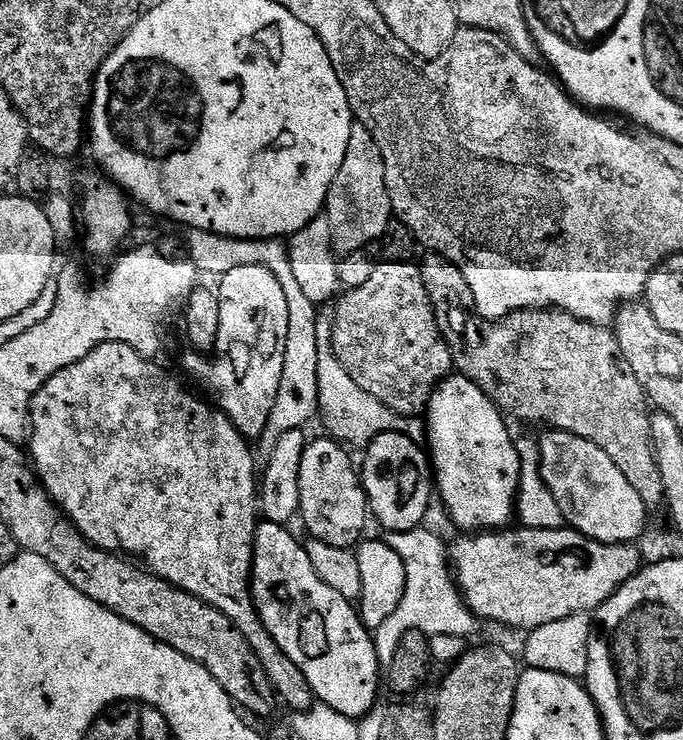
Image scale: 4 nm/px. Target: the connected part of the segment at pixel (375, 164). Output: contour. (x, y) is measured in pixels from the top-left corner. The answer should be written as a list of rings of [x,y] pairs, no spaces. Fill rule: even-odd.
[[[363,122],[353,123],[350,142],[346,142],[346,158],[328,191],[326,215],[330,222],[333,249],[341,257],[349,256],[379,241],[393,223],[394,213],[390,194],[386,190],[386,166],[378,142]]]

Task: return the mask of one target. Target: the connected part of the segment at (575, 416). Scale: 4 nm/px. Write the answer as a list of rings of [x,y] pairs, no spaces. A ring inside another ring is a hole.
[[[428,254],[425,257],[420,264],[422,282],[426,282],[426,294],[430,294],[440,333],[452,351],[455,371],[477,384],[505,417],[513,421],[533,420],[536,424],[548,424],[544,426],[586,438],[586,442],[594,442],[598,450],[606,450],[606,454],[614,458],[614,466],[626,474],[626,480],[634,486],[634,490],[638,490],[638,498],[642,498],[650,510],[656,510],[659,504],[661,507],[665,503],[664,487],[652,445],[650,401],[630,362],[626,362],[626,354],[622,354],[615,331],[574,318],[574,314],[569,312],[546,308],[531,309],[526,316],[528,325],[525,328],[493,326],[466,303],[470,296],[468,283],[466,278],[462,278],[458,266],[451,264],[444,256]]]

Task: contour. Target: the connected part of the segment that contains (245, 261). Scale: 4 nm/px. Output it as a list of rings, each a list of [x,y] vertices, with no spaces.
[[[191,228],[185,233],[184,241],[188,247],[189,259],[196,263],[199,273],[214,274],[213,277],[218,278],[241,266],[262,266],[274,273],[286,293],[286,306],[290,306],[290,330],[286,330],[286,358],[282,366],[282,382],[278,386],[278,398],[274,402],[274,410],[270,410],[266,430],[258,438],[258,448],[260,444],[264,454],[271,454],[274,446],[278,446],[278,441],[282,439],[282,434],[290,434],[290,430],[299,428],[307,429],[308,423],[317,419],[320,410],[316,321],[318,306],[310,302],[302,286],[298,286],[287,243],[281,239],[236,239],[233,236]]]

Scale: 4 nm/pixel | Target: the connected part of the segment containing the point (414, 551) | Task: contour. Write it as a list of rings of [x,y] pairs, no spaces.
[[[421,526],[409,532],[388,532],[386,541],[405,563],[406,590],[394,614],[390,614],[390,618],[374,632],[376,653],[381,665],[390,664],[395,648],[408,631],[422,631],[429,638],[436,638],[472,636],[482,627],[481,621],[468,609],[468,604],[460,595],[447,543],[443,544],[428,526]]]

